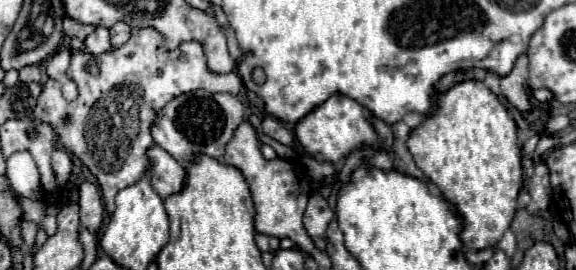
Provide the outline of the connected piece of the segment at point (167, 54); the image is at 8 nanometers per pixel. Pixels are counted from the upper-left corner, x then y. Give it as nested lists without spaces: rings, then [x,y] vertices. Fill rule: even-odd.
[[[132,28],[132,36],[126,44],[102,56],[74,52],[66,76],[76,82],[78,98],[66,102],[60,92],[60,82],[48,78],[34,108],[34,116],[42,122],[50,122],[60,144],[78,156],[98,178],[108,214],[114,212],[116,194],[144,176],[148,168],[144,150],[154,144],[150,124],[166,102],[198,88],[228,92],[232,96],[242,88],[242,80],[236,72],[214,74],[208,68],[200,42],[182,42],[176,50],[168,50],[164,36],[154,28]],[[90,60],[96,60],[100,68],[98,76],[90,76],[90,72],[84,70],[84,64]]]

